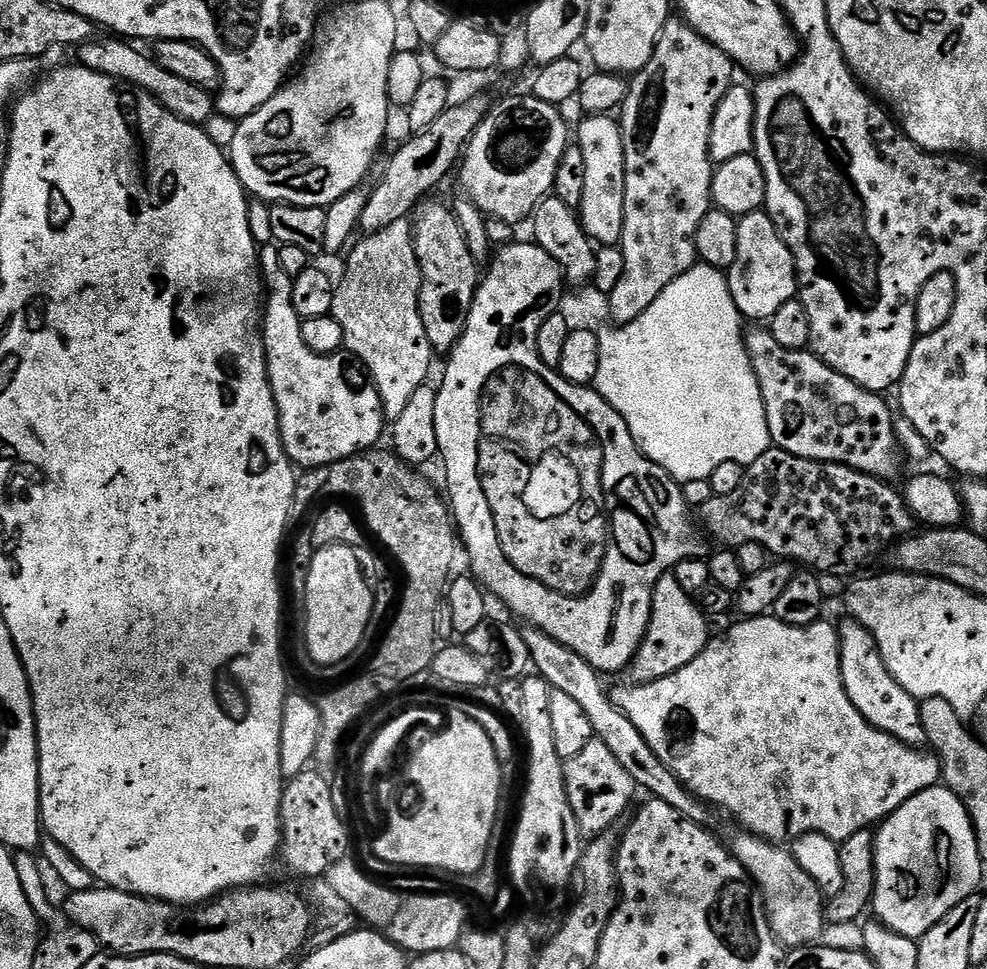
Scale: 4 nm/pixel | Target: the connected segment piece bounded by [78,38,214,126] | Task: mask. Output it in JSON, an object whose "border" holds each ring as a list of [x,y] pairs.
{"border":[[[97,38],[90,44],[83,45],[79,49],[79,63],[90,71],[100,75],[106,75],[115,80],[119,80],[125,86],[131,86],[139,91],[151,94],[155,103],[161,104],[170,114],[174,114],[178,119],[190,122],[193,126],[207,125],[207,120],[214,116],[214,96],[211,91],[202,86],[194,86],[194,82],[182,82],[182,78],[174,78],[151,55],[139,52],[139,47],[125,42],[120,38],[108,38],[112,40],[102,41]]]}

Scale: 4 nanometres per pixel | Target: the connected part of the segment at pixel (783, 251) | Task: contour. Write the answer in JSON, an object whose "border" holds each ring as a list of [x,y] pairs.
{"border":[[[761,210],[739,217],[738,254],[726,275],[734,306],[738,306],[745,321],[771,321],[772,316],[778,314],[782,306],[786,306],[786,302],[797,299],[796,263],[767,211]]]}

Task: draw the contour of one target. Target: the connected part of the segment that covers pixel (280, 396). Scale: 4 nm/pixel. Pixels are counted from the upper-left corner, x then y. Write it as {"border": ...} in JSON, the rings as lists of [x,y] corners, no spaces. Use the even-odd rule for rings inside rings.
{"border":[[[264,246],[259,249],[260,270],[266,295],[262,300],[262,331],[264,333],[264,357],[268,367],[270,390],[280,419],[280,441],[284,452],[293,465],[301,469],[328,468],[340,460],[361,455],[375,449],[380,435],[386,432],[384,403],[378,394],[371,376],[351,355],[319,356],[314,354],[306,342],[302,342],[302,321],[294,310],[292,301],[292,281],[286,270],[282,270],[280,248]]]}

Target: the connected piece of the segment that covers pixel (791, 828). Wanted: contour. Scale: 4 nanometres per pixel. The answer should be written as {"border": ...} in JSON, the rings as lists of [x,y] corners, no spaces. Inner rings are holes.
{"border":[[[771,614],[741,619],[725,636],[713,635],[707,646],[682,670],[670,674],[666,678],[658,678],[649,684],[637,684],[628,688],[612,688],[610,697],[614,706],[638,726],[638,734],[646,738],[650,750],[658,754],[658,758],[684,783],[685,788],[697,800],[713,809],[721,808],[724,812],[736,816],[745,833],[760,837],[775,845],[787,845],[798,839],[802,834],[817,832],[826,838],[837,842],[846,842],[854,834],[871,829],[888,819],[892,813],[898,811],[910,798],[914,798],[922,790],[935,788],[941,783],[940,764],[936,756],[920,748],[910,748],[907,744],[898,742],[890,734],[879,732],[877,728],[865,720],[863,714],[850,702],[842,682],[840,669],[840,633],[837,625],[827,624],[827,619],[821,618],[810,626],[786,626],[786,622],[776,619]],[[677,712],[680,720],[672,724],[672,715]]]}

